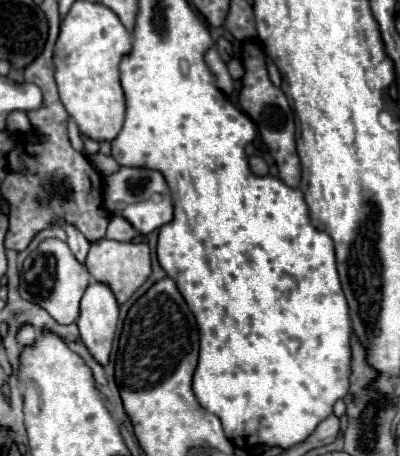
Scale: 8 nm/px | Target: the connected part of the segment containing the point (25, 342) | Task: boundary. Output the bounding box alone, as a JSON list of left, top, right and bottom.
[17,325,37,347]

